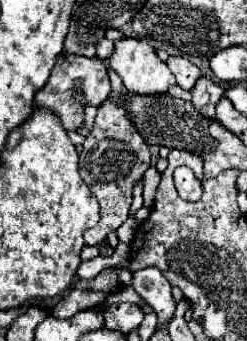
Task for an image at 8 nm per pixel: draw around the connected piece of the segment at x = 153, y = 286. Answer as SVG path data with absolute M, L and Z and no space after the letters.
M146 267L146 269L134 271L132 273L132 287L136 289L136 293L140 297L144 297L144 301L148 305L152 305L154 313L158 315L160 325L164 325L172 319L174 309L176 309L176 303L170 293L172 285L162 275L162 271L158 271L158 267Z

